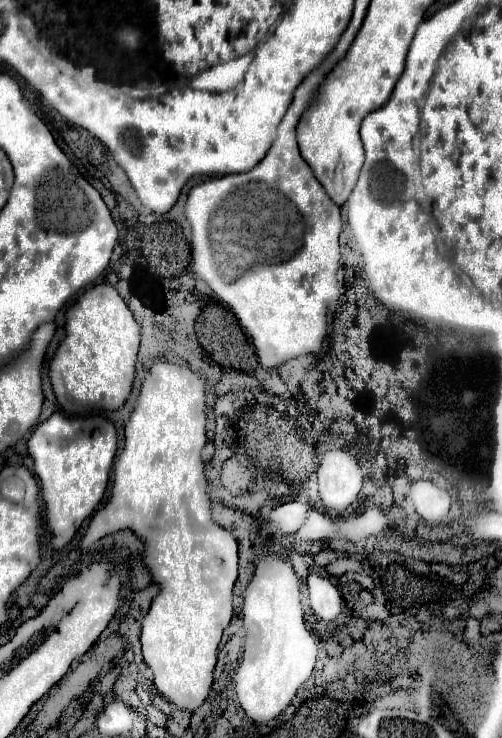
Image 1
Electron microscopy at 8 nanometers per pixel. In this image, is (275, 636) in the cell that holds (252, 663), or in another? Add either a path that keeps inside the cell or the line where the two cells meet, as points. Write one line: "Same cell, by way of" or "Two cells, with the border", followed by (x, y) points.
Same cell, by way of (271, 655)

